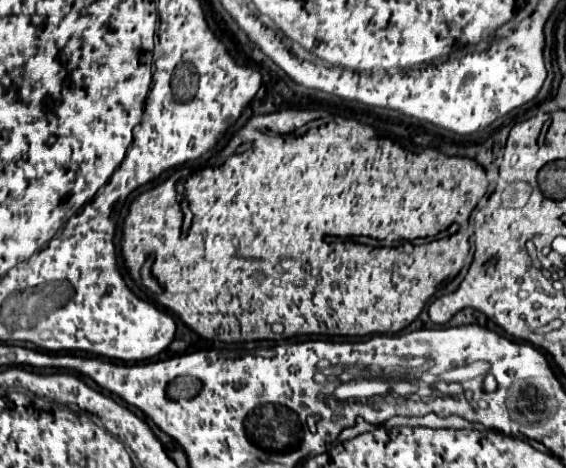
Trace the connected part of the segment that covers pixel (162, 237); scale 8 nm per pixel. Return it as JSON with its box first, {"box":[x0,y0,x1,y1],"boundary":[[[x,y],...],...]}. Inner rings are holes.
{"box":[123,108,489,342],"boundary":[[[286,108],[255,115],[219,154],[205,162],[201,170],[191,174],[185,167],[178,169],[169,179],[143,192],[130,205],[123,226],[123,256],[130,276],[138,285],[143,264],[151,254],[156,255],[153,274],[165,288],[157,302],[175,312],[199,336],[219,342],[249,342],[281,340],[297,334],[330,337],[395,334],[419,316],[425,302],[444,281],[456,279],[459,286],[464,269],[466,276],[473,261],[473,256],[469,256],[469,218],[473,212],[474,220],[475,214],[489,200],[489,196],[485,196],[489,185],[485,170],[475,160],[445,156],[431,148],[412,152],[390,137],[379,137],[374,127],[357,120],[341,116],[327,120],[323,116],[329,114],[310,108]],[[313,120],[325,122],[295,136],[298,128]],[[249,142],[253,148],[239,152],[239,144]],[[182,178],[185,178],[187,192],[180,194],[176,185]],[[184,200],[188,201],[193,212],[193,226],[185,237],[181,234],[181,203]],[[453,222],[459,225],[455,234],[421,246],[407,242],[397,248],[375,248],[351,242],[351,237],[361,236],[377,240],[389,238],[393,242],[415,240],[435,236],[447,230]],[[327,235],[338,240],[323,240]],[[257,270],[267,276],[259,286],[249,282],[249,276]],[[275,322],[283,324],[283,334],[273,332]]]}

